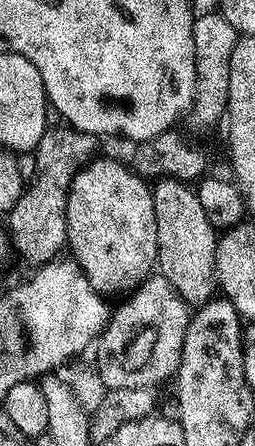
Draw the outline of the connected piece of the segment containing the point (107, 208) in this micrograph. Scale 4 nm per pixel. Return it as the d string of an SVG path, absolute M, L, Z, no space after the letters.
M92 158L72 179L67 198L67 243L70 255L101 294L118 288L134 290L152 275L159 259L157 214L153 214L151 184L119 160Z

